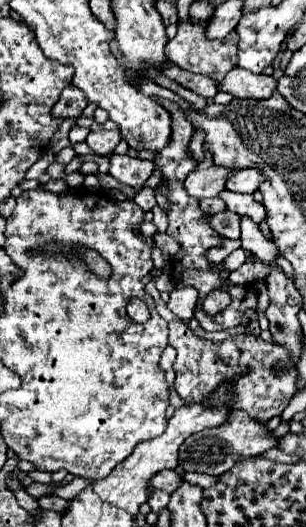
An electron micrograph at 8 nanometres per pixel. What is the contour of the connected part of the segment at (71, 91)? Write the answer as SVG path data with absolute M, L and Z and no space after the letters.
M71 83L63 89L61 99L55 105L55 115L59 115L59 117L79 117L81 111L87 105L89 105L89 101L83 95L83 91L79 91L79 87L73 87L73 83Z

